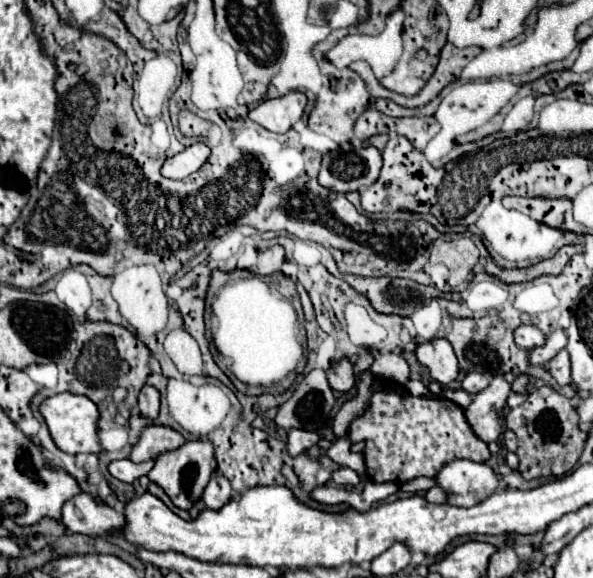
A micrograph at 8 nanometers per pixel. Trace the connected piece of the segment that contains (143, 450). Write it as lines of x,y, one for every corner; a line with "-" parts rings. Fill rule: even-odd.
148,425
142,429
138,443
132,447
132,455
130,459
134,463
146,461
146,459
156,459
156,455
160,455
162,451
170,451
176,449
184,443
186,439
182,437
182,433
178,433
172,427
166,425

